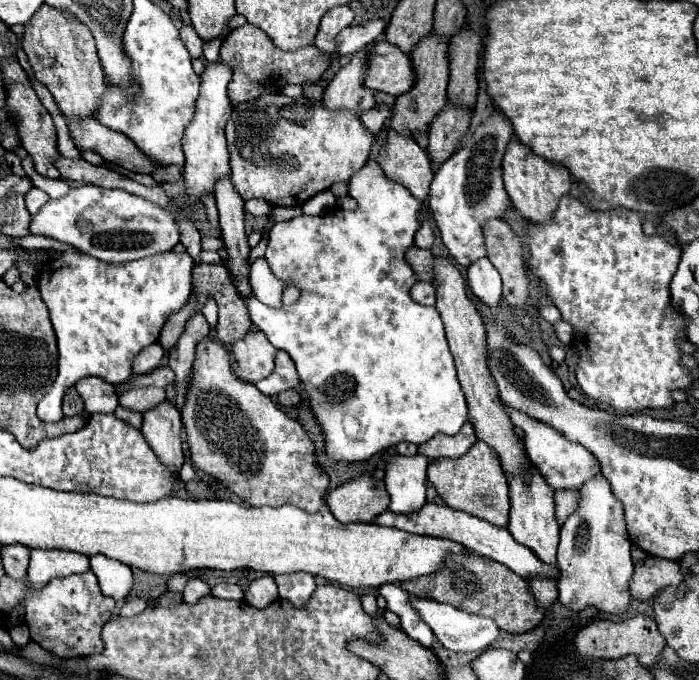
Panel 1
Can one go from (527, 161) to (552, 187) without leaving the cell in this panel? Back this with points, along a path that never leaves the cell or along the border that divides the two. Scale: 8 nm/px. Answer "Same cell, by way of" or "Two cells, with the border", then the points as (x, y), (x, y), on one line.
Same cell, by way of (553, 174)

